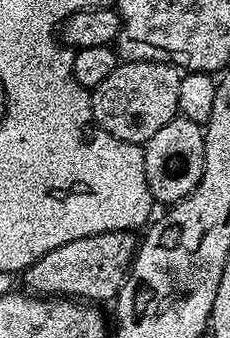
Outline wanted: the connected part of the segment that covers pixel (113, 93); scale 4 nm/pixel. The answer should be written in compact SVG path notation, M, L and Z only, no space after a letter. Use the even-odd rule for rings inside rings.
M119 61L118 67L90 91L90 107L96 125L116 136L116 140L145 144L168 124L168 120L179 117L181 79L178 67L169 66L167 62Z

